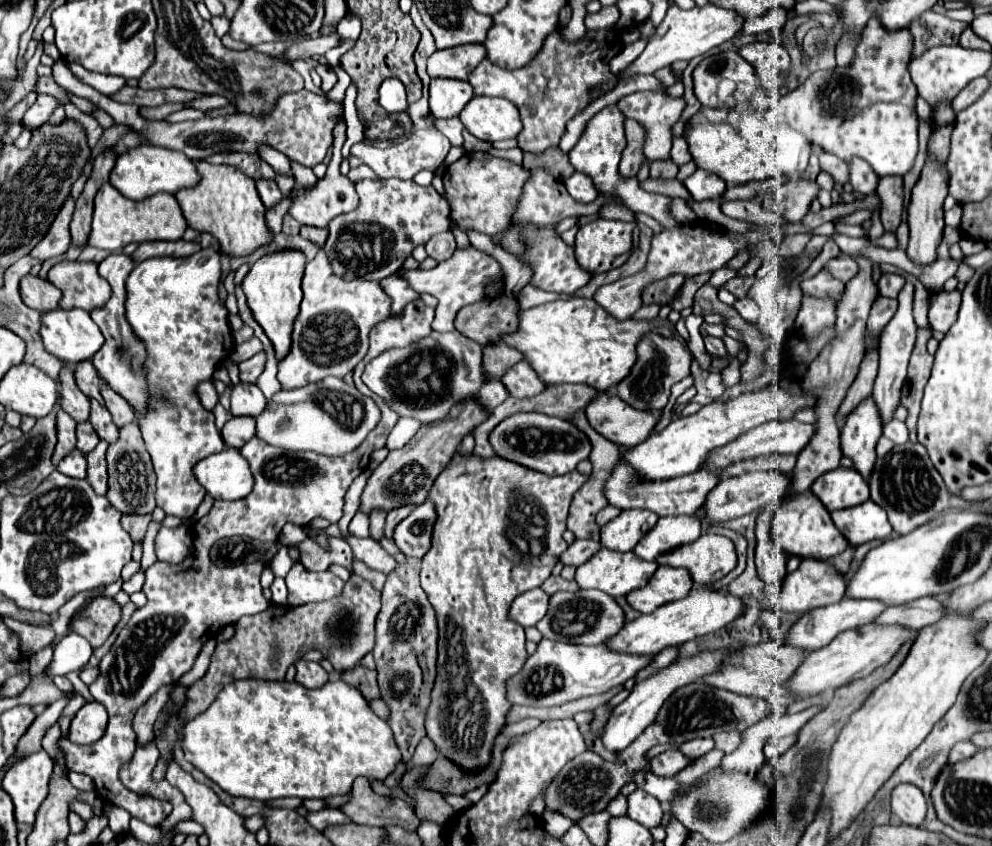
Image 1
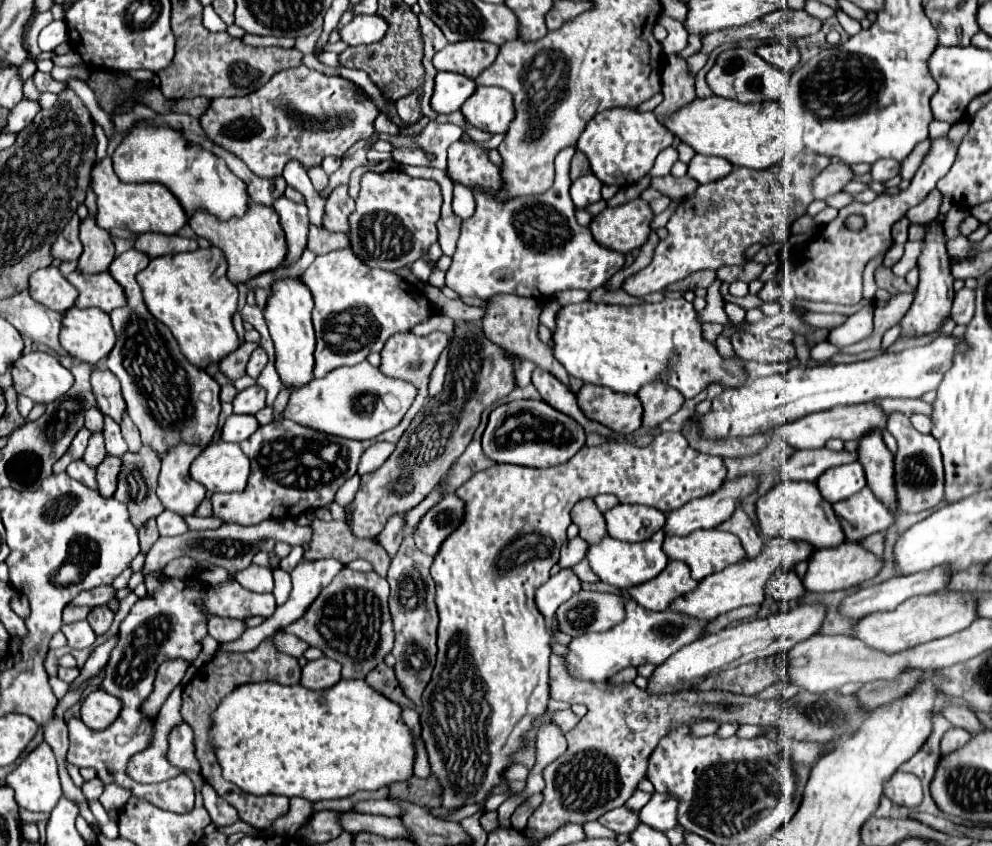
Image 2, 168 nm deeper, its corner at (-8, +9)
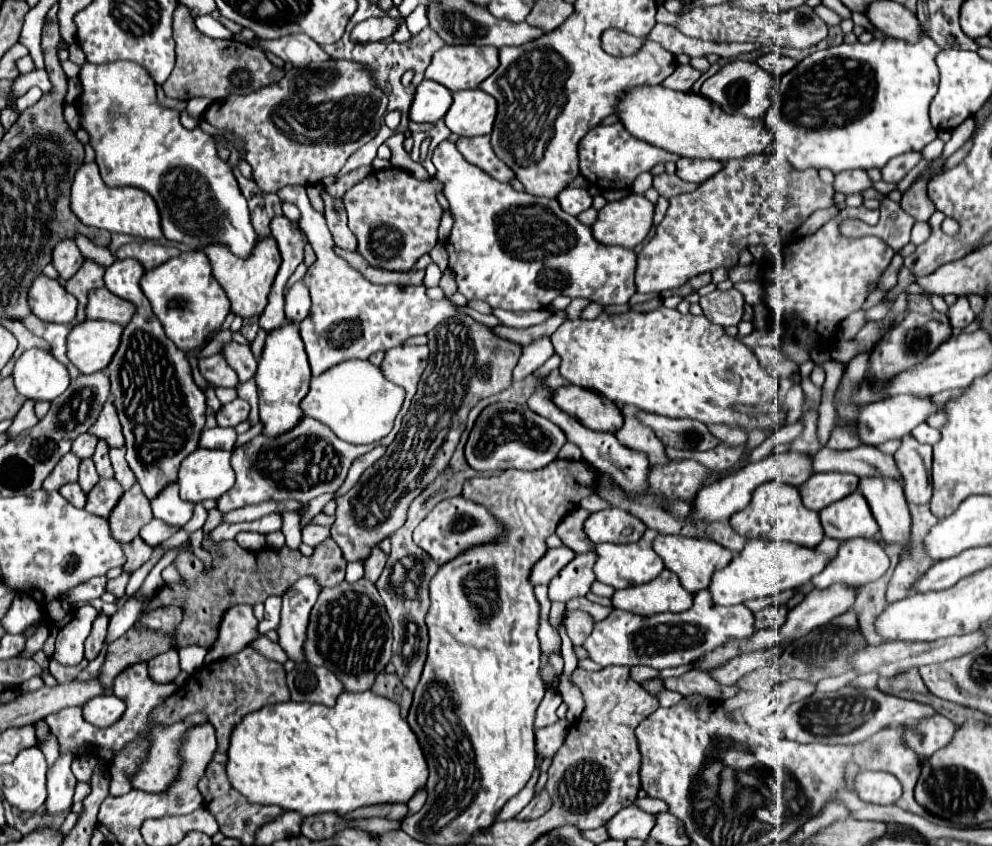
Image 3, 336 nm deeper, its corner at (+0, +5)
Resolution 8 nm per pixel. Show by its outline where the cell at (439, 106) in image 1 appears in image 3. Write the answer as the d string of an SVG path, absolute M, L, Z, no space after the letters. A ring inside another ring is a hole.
M424 80L416 88L416 98L410 110L410 120L434 124L440 118L444 118L450 106L452 106L452 92L434 80Z

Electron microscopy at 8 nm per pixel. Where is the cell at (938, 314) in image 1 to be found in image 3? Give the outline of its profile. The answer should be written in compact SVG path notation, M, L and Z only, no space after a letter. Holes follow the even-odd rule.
M960 296L960 298L950 306L948 318L950 318L952 328L966 328L970 322L974 322L976 314L972 312L966 296Z

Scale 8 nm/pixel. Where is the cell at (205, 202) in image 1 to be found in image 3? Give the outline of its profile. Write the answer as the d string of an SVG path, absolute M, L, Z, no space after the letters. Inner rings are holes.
M260 236L258 242L254 244L252 252L248 254L248 258L240 258L240 256L232 254L228 250L228 246L224 246L224 244L202 244L200 250L208 256L212 274L224 288L224 292L232 304L232 312L236 312L242 318L262 314L262 310L268 302L268 294L270 294L274 276L280 268L280 252L278 252L276 240L272 236Z

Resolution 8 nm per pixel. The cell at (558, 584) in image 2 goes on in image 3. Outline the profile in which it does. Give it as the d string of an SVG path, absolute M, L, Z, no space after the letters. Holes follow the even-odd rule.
M594 550L586 554L578 554L560 574L556 574L548 584L548 600L550 602L568 602L576 596L586 596L590 592L590 584L594 582L592 566L596 562Z

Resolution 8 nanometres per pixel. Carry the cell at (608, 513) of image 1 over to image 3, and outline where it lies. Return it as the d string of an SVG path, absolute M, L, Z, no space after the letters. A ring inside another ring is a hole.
M594 494L592 498L584 498L584 502L580 502L580 506L582 506L584 510L588 510L588 512L596 512L596 510L608 508L610 504L608 504L604 498L600 498L598 494Z

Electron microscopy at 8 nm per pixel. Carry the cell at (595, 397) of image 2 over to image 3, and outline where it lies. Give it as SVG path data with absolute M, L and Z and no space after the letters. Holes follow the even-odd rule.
M568 384L564 388L554 390L554 402L564 410L566 414L572 414L580 424L588 426L590 430L600 432L618 432L624 424L622 412L616 404L612 404L608 398L584 390L580 386Z

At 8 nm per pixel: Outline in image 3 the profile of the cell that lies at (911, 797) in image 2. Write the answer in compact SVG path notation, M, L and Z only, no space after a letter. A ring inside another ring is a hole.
M864 770L854 778L854 790L870 804L896 804L902 796L902 784L894 774Z

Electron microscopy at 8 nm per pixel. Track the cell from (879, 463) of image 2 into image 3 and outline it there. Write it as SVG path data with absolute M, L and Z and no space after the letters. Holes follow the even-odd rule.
M864 476L858 490L866 498L878 526L880 536L890 544L908 544L910 536L910 512L904 498L902 484L896 478Z

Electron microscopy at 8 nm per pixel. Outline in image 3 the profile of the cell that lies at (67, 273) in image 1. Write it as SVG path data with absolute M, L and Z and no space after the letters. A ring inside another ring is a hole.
M96 288L88 292L86 304L86 318L90 320L108 320L126 326L128 318L134 314L134 306L128 300L114 296L106 288Z

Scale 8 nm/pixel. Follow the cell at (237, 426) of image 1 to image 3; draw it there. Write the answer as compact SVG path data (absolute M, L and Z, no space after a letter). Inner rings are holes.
M212 428L212 430L204 430L202 438L200 438L200 446L202 448L222 448L222 450L232 450L236 444L236 430L234 428Z

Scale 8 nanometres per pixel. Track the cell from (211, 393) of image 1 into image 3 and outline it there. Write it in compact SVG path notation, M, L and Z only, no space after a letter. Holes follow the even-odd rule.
M130 258L116 260L106 268L106 276L104 276L106 288L124 300L130 300L136 306L134 316L124 326L120 346L118 346L112 362L108 364L108 378L112 384L112 402L118 410L118 418L122 422L122 430L124 430L124 438L126 438L126 448L128 448L126 460L128 460L130 468L134 470L136 480L140 482L144 494L152 500L168 482L176 480L180 462L188 454L192 454L192 450L198 448L200 434L206 426L206 396L192 380L192 370L190 370L186 354L182 350L178 350L176 344L164 334L160 320L152 314L150 302L138 286L142 274L144 274L144 268L140 266L140 262L130 260Z

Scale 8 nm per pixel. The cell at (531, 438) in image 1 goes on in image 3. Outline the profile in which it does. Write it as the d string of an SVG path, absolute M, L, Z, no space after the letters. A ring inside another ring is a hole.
M494 402L478 416L468 444L466 460L474 470L540 470L558 458L560 448L566 444L566 434L550 420L538 416L528 406L516 402Z

